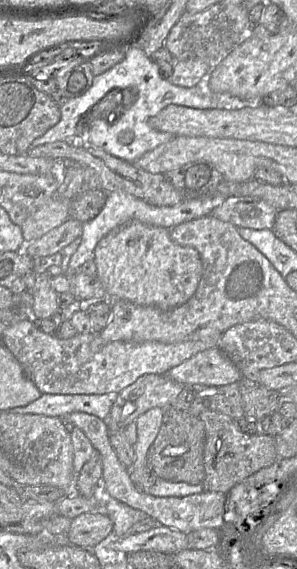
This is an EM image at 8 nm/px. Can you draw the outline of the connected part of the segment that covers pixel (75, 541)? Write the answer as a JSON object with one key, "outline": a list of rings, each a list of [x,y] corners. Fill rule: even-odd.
{"outline":[[[103,511],[84,513],[72,519],[67,537],[70,545],[91,549],[112,530],[113,522]]]}

